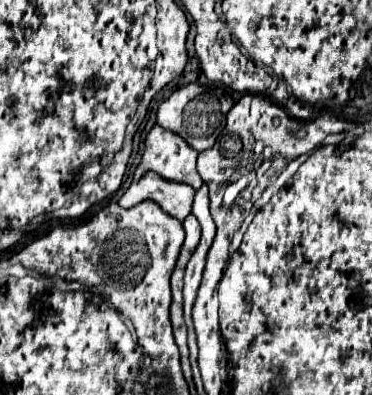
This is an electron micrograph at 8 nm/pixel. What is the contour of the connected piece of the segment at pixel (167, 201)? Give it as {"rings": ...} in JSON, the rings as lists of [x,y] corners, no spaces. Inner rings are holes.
{"rings":[[[146,173],[138,183],[132,183],[128,191],[120,197],[120,205],[124,209],[130,209],[142,201],[154,201],[168,213],[170,217],[184,221],[190,215],[192,201],[194,201],[192,187],[184,183],[172,183],[172,181],[162,181],[160,175],[156,173]]]}

